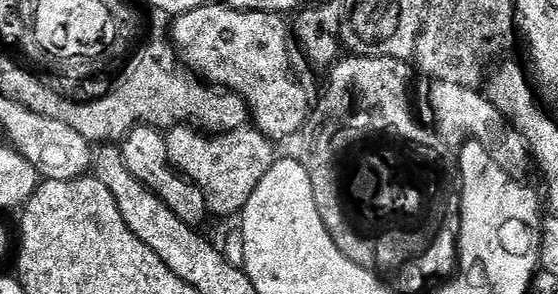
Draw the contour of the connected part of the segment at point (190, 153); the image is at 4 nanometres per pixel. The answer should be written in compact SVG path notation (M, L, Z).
M251 124L244 125L238 131L229 133L211 133L203 132L190 125L175 125L173 129L164 133L164 142L168 152L168 161L179 173L194 182L198 187L202 187L202 195L206 195L209 214L220 217L232 217L244 212L246 203L250 195L254 195L254 187L262 183L266 176L266 171L278 160L277 146L269 141L266 135L262 135Z

